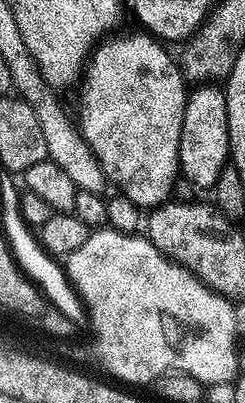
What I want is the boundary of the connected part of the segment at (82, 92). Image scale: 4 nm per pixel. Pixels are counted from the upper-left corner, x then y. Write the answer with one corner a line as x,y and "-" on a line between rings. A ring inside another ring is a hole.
146,31
139,33
123,33
120,37
116,35
108,36
106,39
96,44
85,68
81,73
81,82
83,86
79,89
79,117
77,113
77,128
83,137
87,140
87,146
96,156
97,163
103,169
106,180
111,185
115,184
122,196
133,199
140,207
154,207
162,205
172,196
175,189
175,180
180,180
179,171
179,144
181,143
181,123
185,119
185,103
189,92
188,82
185,80
183,71
178,60
175,61
167,54
168,46
164,42
154,38

